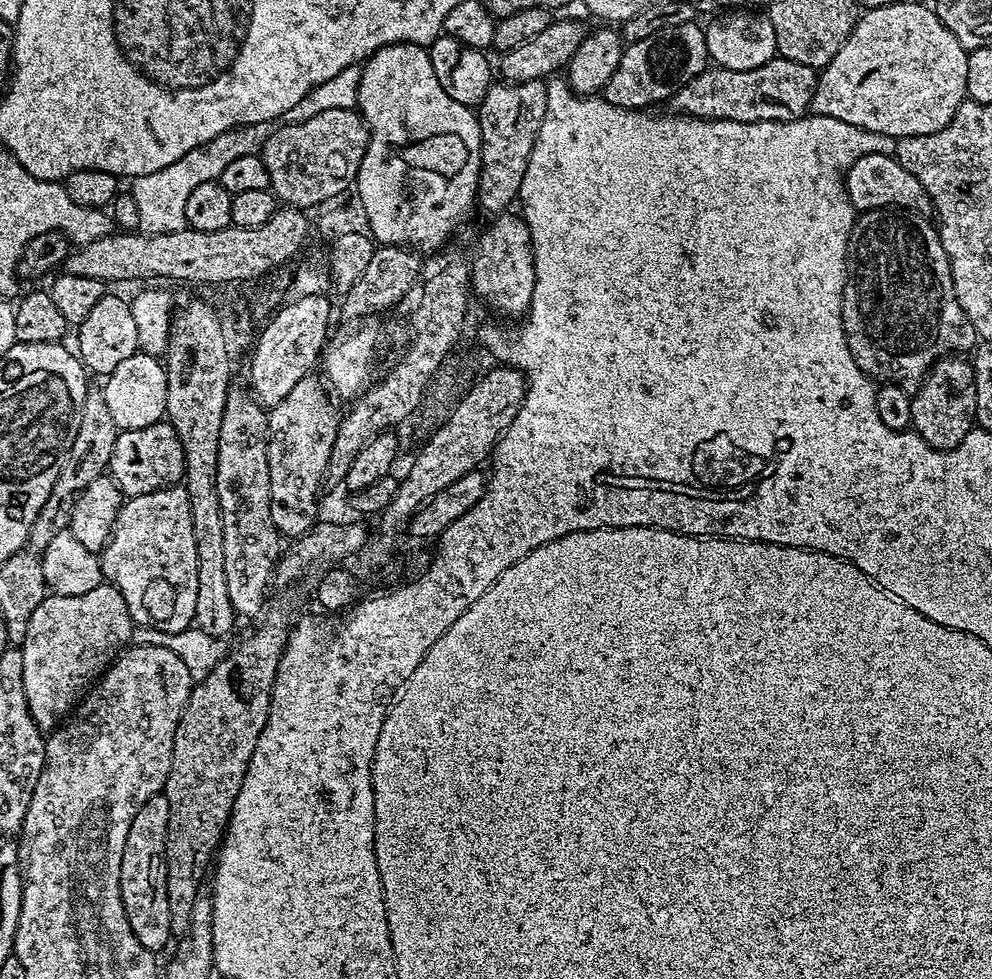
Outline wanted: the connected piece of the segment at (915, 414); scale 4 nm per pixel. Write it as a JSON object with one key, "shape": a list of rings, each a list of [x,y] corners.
{"shape":[[[960,354],[940,357],[911,393],[911,431],[917,432],[932,448],[950,450],[972,431],[975,423],[974,370],[971,359]]]}

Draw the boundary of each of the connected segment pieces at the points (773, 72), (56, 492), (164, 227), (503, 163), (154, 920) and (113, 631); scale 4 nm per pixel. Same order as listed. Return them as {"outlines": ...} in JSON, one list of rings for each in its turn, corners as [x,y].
{"outlines":[[[[775,56],[752,68],[736,71],[712,66],[680,87],[668,101],[677,115],[736,122],[792,121],[807,115],[816,89],[817,69]]],[[[89,387],[86,402],[82,402],[82,422],[78,422],[78,434],[74,434],[74,442],[68,451],[62,470],[58,470],[58,478],[54,478],[54,486],[50,490],[50,498],[38,510],[38,518],[34,518],[34,526],[30,526],[27,547],[37,554],[43,554],[46,546],[50,546],[57,534],[69,531],[72,526],[74,502],[94,482],[94,478],[108,472],[110,454],[114,452],[114,442],[118,435],[117,426],[110,416],[104,401],[104,393],[99,387]]],[[[239,124],[228,132],[218,134],[210,142],[200,144],[190,154],[182,154],[178,162],[170,162],[162,170],[154,170],[154,174],[142,174],[131,181],[130,193],[141,212],[142,225],[149,233],[176,232],[185,227],[184,211],[189,188],[198,186],[207,180],[219,180],[222,170],[234,162],[234,158],[257,155],[263,149],[266,138],[272,133],[273,125]]],[[[544,80],[528,82],[496,82],[489,88],[486,98],[478,106],[480,121],[480,182],[478,185],[478,204],[491,214],[504,214],[519,197],[520,187],[526,178],[526,166],[532,156],[534,142],[540,133],[542,118],[546,114],[546,90],[548,84]]],[[[163,794],[150,798],[134,822],[130,822],[130,834],[126,834],[126,846],[122,846],[122,866],[120,867],[120,897],[134,930],[134,938],[142,942],[153,954],[159,953],[168,940],[173,939],[170,926],[170,901],[166,899],[166,822],[170,818],[170,806],[166,806]]],[[[102,582],[85,594],[53,593],[38,604],[30,616],[30,622],[27,623],[26,638],[20,649],[23,654],[23,689],[26,690],[28,712],[41,731],[55,729],[73,711],[85,690],[107,671],[121,650],[130,642],[128,640],[132,631],[134,625],[125,599],[116,587],[107,582]]]]}

